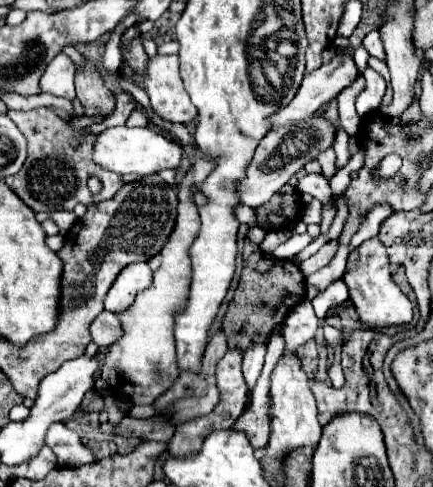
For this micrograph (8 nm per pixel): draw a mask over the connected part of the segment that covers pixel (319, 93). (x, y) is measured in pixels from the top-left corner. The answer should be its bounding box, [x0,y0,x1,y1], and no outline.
[272,53,360,127]

